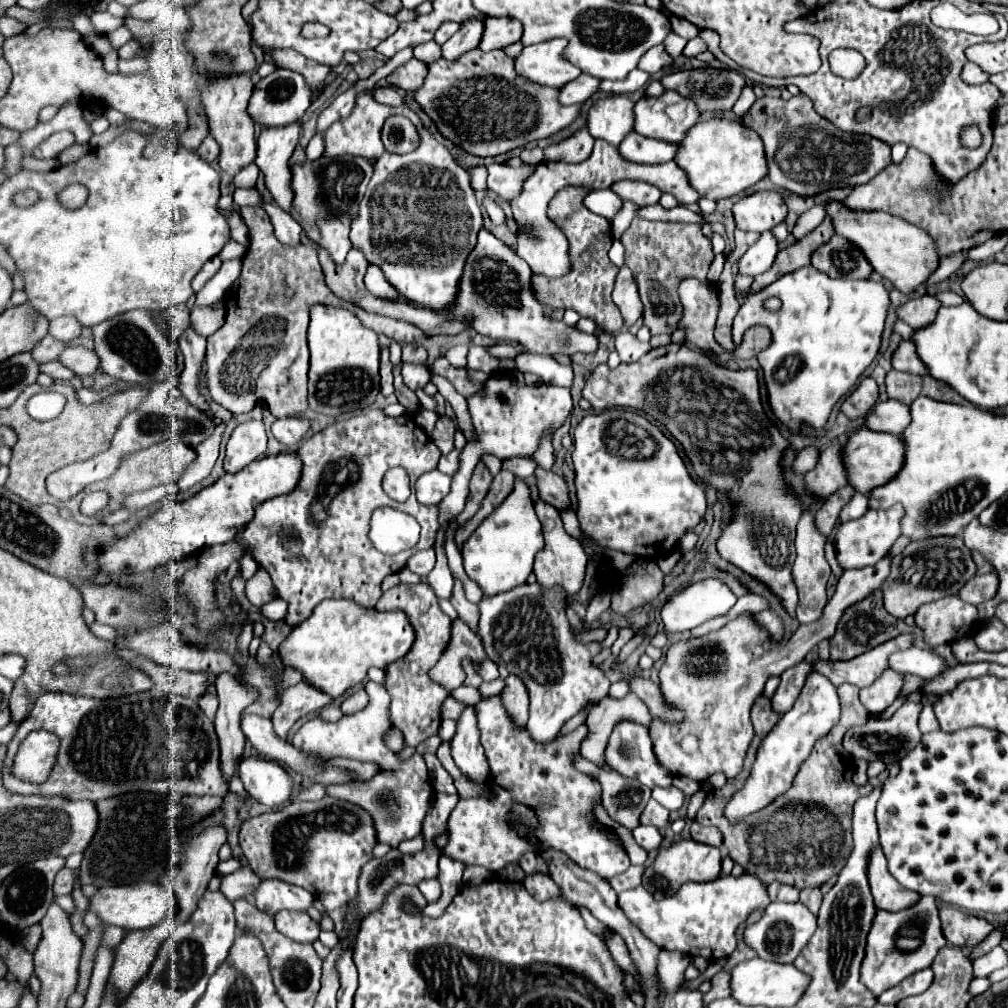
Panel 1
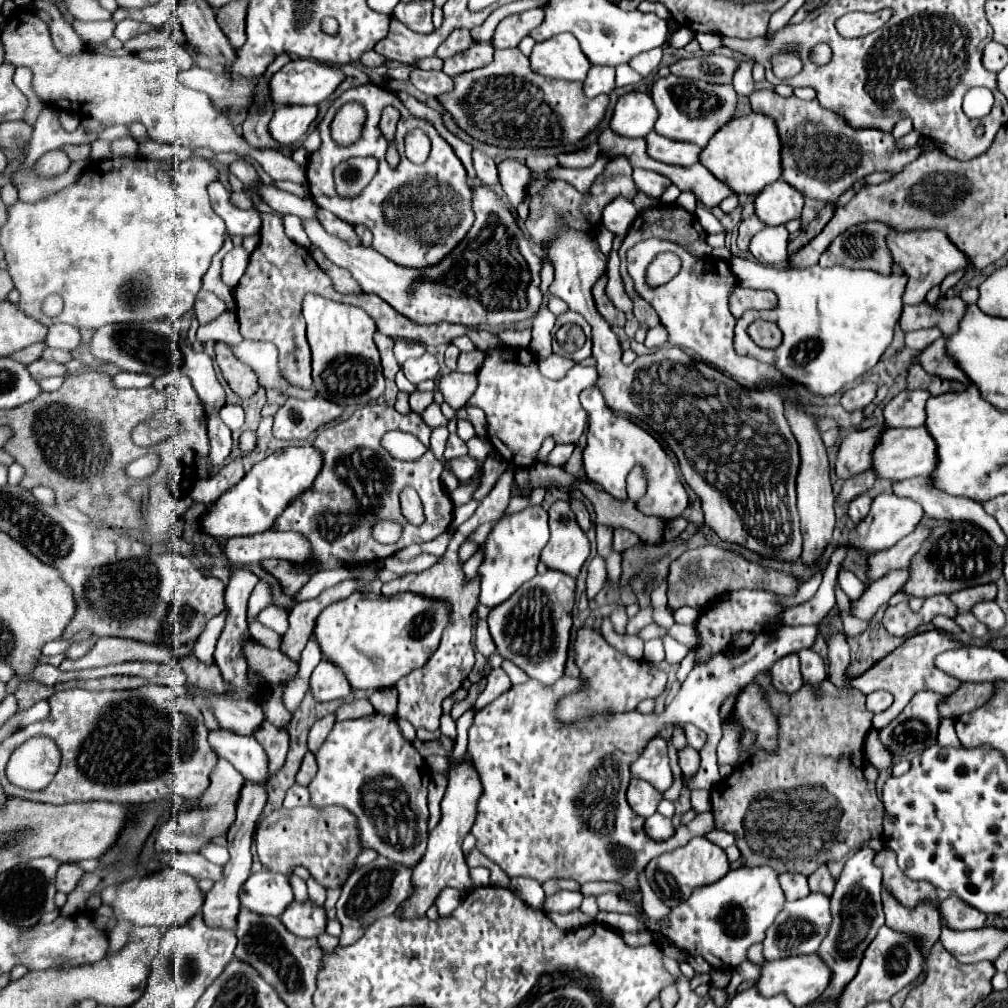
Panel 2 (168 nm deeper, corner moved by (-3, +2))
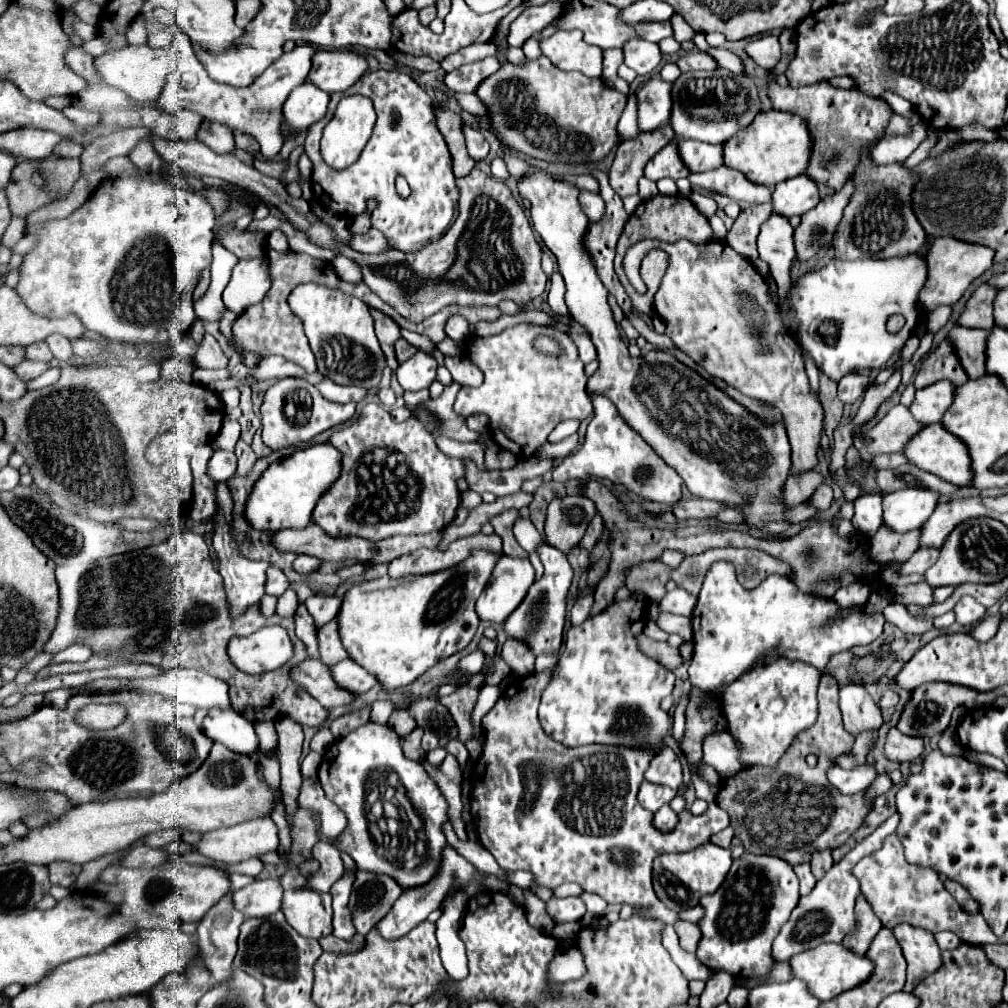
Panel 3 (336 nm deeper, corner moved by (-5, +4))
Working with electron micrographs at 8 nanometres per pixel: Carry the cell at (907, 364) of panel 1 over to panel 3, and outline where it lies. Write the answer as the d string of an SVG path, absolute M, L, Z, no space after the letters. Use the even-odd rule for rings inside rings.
M955 326L949 334L955 352L967 372L967 376L971 380L975 380L977 376L985 376L985 346L987 346L987 338L989 332L987 330L971 330L971 328L963 328L963 326ZM977 350L979 350L979 374L977 374Z

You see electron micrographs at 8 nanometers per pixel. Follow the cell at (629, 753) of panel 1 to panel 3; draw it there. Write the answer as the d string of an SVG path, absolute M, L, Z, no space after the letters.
M665 746L657 756L653 756L645 772L645 780L679 790L679 786L683 784L683 772L681 772L681 760L673 748Z

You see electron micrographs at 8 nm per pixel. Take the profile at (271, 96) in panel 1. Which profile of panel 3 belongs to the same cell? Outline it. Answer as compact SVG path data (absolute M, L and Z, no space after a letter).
M321 50L313 58L313 68L309 72L309 82L321 90L333 94L343 92L355 84L365 72L367 60L351 50Z

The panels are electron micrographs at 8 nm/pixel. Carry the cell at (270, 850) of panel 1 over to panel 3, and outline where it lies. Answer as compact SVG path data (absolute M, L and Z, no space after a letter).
M259 818L259 820L249 820L231 828L217 828L211 832L205 832L199 842L191 844L193 852L199 852L211 860L219 862L241 862L253 856L259 856L263 852L275 852L279 848L279 838L277 838L277 826L271 818Z

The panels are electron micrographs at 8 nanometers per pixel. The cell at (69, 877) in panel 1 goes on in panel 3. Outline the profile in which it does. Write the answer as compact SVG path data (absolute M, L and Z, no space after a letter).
M51 862L47 868L49 868L51 884L59 884L59 886L71 886L81 872L81 866L71 862Z

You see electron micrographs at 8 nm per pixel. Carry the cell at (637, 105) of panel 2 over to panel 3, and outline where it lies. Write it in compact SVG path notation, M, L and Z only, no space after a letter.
M661 78L647 80L637 90L637 106L639 106L639 130L655 130L661 124L667 124L671 118L671 82Z

